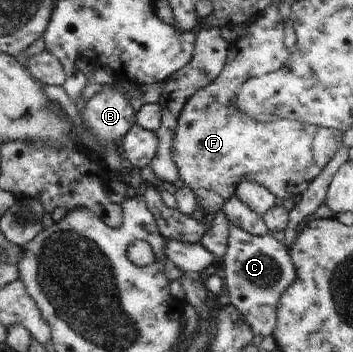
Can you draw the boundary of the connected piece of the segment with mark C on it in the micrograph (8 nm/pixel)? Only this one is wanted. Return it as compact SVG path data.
M230 224L229 237L228 250L221 260L220 272L225 279L230 304L246 318L254 334L273 336L282 294L298 280L289 247L275 240L271 233L264 236L253 235L236 224Z

